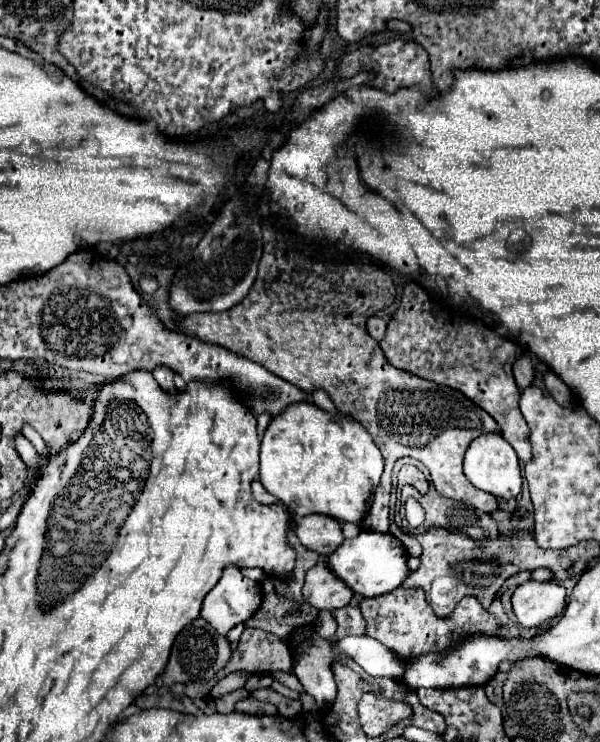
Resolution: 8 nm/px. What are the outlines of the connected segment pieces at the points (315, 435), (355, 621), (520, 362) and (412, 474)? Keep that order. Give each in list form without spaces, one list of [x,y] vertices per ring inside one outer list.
[[[312,402],[286,406],[266,428],[260,446],[262,486],[298,516],[326,514],[360,524],[382,468],[382,454],[360,422],[342,412],[334,416]]]
[[[348,604],[346,608],[338,608],[332,612],[334,618],[338,620],[338,636],[348,636],[348,634],[364,634],[364,618],[360,614],[360,608],[356,604]]]
[[[528,354],[520,356],[516,362],[514,362],[514,378],[516,378],[516,384],[518,388],[526,388],[532,378],[534,378],[534,368],[532,368],[532,360]]]
[[[402,466],[400,474],[398,474],[398,482],[412,484],[412,486],[416,486],[420,492],[426,492],[426,490],[428,490],[428,480],[426,480],[426,476],[424,476],[416,466]]]

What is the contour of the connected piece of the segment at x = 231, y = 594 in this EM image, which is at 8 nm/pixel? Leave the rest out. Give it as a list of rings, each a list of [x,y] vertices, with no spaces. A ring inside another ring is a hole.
[[[232,564],[232,566],[226,566],[226,570],[224,570],[222,578],[218,580],[218,584],[206,594],[200,616],[204,620],[208,620],[216,628],[216,632],[226,636],[236,624],[246,622],[250,616],[254,616],[258,612],[260,604],[262,604],[262,586],[260,586],[260,582],[246,578],[240,572],[240,568]]]

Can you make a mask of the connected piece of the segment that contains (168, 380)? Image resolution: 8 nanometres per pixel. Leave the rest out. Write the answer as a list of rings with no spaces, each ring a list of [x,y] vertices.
[[[156,366],[154,368],[154,378],[156,378],[156,382],[160,384],[160,386],[164,386],[168,392],[174,392],[176,390],[176,386],[174,386],[174,382],[172,382],[172,370],[168,368],[168,366]]]

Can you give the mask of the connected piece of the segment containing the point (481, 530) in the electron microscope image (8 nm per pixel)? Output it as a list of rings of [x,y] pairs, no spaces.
[[[432,486],[426,492],[426,512],[426,528],[442,526],[450,532],[462,532],[478,542],[496,540],[500,536],[498,526],[490,514],[476,512],[476,508],[460,504],[456,500],[448,500],[440,496]]]

